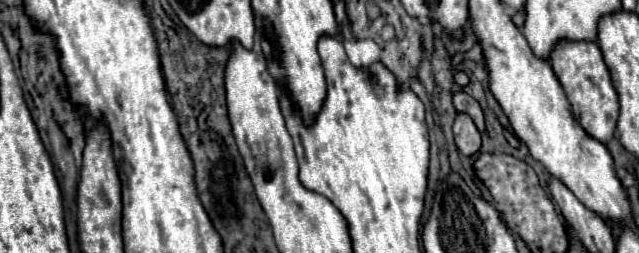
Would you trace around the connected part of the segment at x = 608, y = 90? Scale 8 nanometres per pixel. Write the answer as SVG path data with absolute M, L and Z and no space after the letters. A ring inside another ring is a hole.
M559 42L551 54L551 68L557 74L565 96L571 104L571 110L577 118L577 122L583 126L583 130L607 144L613 134L615 134L615 124L617 124L617 116L619 116L619 98L617 92L611 84L611 76L609 70L603 62L601 50L595 42Z

